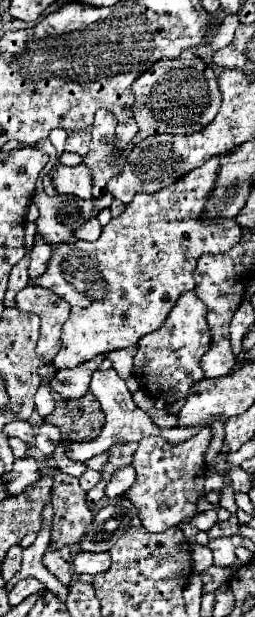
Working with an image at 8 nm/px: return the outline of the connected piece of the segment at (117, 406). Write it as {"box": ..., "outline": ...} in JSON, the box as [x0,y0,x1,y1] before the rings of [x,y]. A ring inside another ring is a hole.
{"box":[68,370,200,462],"outline":[[[98,370],[98,372],[94,372],[92,382],[90,382],[90,392],[92,392],[92,394],[96,396],[96,400],[100,402],[100,406],[102,406],[102,410],[104,410],[104,414],[106,414],[106,424],[104,424],[104,428],[102,428],[102,432],[100,432],[98,438],[94,438],[94,440],[90,440],[90,442],[86,442],[86,444],[72,444],[72,446],[70,446],[68,456],[70,456],[72,460],[86,462],[88,458],[106,452],[116,440],[122,440],[122,442],[140,442],[142,438],[154,434],[154,436],[166,438],[170,444],[178,444],[178,442],[188,440],[190,436],[194,436],[194,434],[200,430],[200,426],[198,426],[198,428],[168,428],[168,430],[156,428],[154,422],[150,420],[150,416],[148,416],[146,412],[142,412],[142,410],[134,404],[132,394],[130,394],[128,388],[126,388],[126,382],[118,376],[116,370],[106,370],[106,372],[100,372],[100,370]]]}

